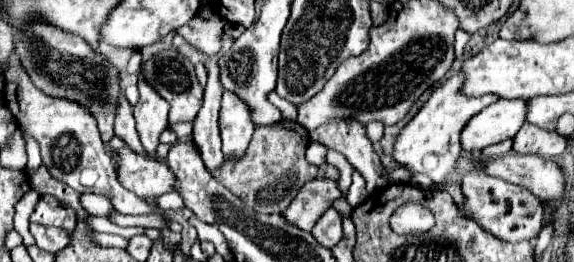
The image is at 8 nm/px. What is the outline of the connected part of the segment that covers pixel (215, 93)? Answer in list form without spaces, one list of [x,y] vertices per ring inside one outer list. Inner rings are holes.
[[[215,60],[205,62],[209,70],[209,80],[205,86],[203,106],[193,122],[193,140],[201,152],[205,168],[213,174],[223,166],[223,152],[221,152],[221,136],[219,136],[219,106],[221,106],[221,84],[219,84],[219,68]]]

